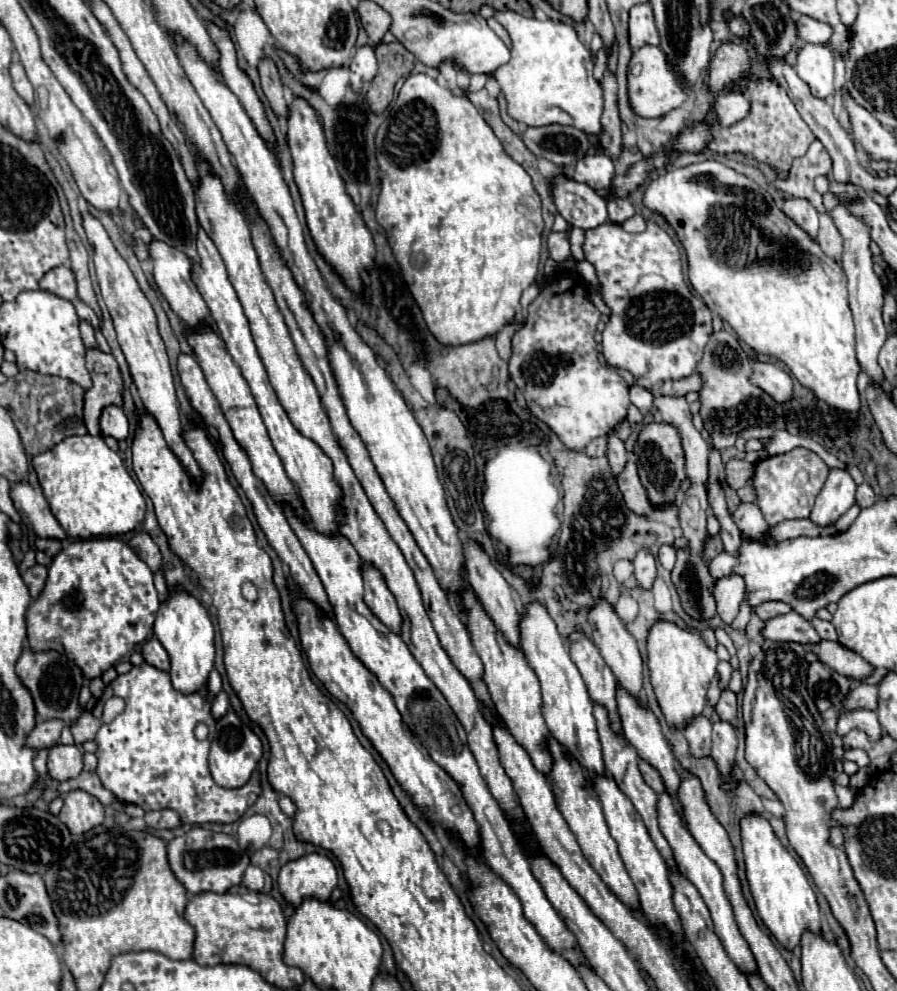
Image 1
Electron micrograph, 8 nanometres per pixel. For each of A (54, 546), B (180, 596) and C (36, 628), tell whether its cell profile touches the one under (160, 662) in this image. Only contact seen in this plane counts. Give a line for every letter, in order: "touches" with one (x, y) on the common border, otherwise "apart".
A: apart
B: touches (164, 650)
C: touches (144, 641)

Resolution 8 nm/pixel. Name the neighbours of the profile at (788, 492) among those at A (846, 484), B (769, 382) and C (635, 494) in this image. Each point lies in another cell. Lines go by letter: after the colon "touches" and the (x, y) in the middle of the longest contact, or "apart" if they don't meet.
A: touches (819, 492)
B: apart
C: apart

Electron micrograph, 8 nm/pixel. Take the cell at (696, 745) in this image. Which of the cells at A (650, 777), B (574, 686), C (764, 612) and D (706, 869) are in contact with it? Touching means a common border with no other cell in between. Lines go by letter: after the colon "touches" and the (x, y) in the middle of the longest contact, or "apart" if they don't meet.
A: apart
B: apart
C: apart
D: apart

